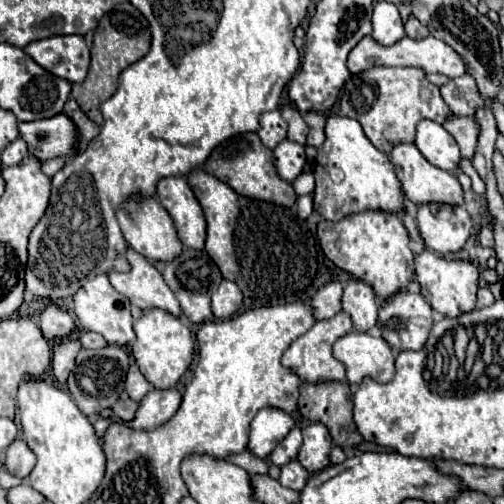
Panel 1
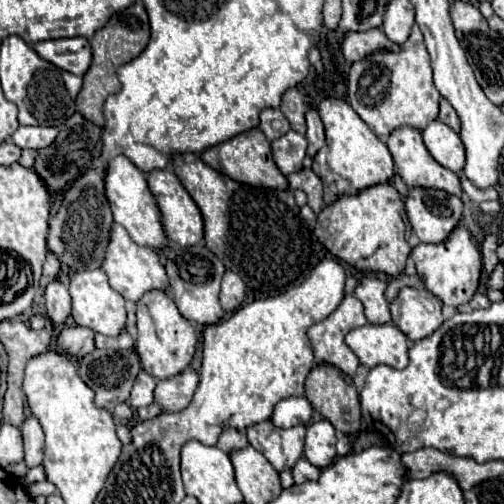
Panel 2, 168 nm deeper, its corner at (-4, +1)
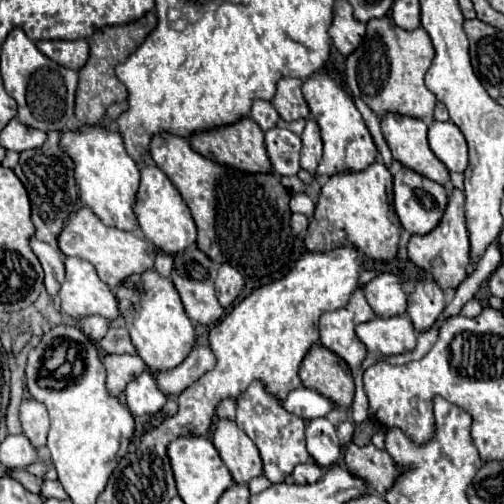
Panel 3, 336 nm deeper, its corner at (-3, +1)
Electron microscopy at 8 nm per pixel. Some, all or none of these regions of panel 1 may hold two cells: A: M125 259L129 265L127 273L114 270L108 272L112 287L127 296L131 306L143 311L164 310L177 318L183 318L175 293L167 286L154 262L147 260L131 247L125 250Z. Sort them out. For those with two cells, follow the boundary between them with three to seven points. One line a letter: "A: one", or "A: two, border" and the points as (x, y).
A: one

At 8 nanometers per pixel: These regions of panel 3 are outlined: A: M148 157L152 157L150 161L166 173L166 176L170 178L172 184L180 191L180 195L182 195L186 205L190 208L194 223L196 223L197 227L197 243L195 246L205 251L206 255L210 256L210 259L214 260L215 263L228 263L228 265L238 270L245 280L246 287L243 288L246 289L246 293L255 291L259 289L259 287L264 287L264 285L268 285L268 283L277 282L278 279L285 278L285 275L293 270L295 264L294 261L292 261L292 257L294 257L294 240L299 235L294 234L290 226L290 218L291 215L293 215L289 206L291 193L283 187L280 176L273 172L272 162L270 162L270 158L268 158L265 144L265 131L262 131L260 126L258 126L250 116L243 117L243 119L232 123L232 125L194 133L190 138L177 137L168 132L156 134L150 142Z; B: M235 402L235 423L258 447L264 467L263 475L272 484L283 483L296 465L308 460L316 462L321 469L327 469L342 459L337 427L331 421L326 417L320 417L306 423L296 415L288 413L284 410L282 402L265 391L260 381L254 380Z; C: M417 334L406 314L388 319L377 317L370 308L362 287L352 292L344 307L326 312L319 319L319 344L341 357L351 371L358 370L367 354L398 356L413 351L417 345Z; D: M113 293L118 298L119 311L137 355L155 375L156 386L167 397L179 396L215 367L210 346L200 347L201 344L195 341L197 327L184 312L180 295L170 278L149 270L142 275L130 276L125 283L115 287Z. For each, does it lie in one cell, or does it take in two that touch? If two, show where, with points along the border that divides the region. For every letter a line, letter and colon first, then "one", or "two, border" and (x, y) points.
A: two, border (189, 138), (189, 145), (194, 150), (220, 164), (249, 173), (273, 173)
B: two, border (306, 423), (304, 439), (307, 453), (311, 459)
C: two, border (376, 317), (362, 321), (354, 328), (356, 337), (369, 353)
D: two, border (197, 344), (176, 366), (168, 370), (159, 371), (155, 375)

